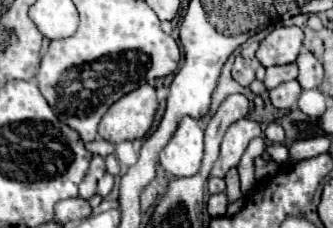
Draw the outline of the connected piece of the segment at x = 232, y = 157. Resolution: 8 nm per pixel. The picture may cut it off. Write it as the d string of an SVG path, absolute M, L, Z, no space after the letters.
M250 119L234 121L222 139L220 157L214 163L210 175L212 177L224 177L228 169L232 169L240 163L240 157L242 157L244 149L248 147L248 141L258 137L258 135L262 135L262 129L256 121L250 121Z

